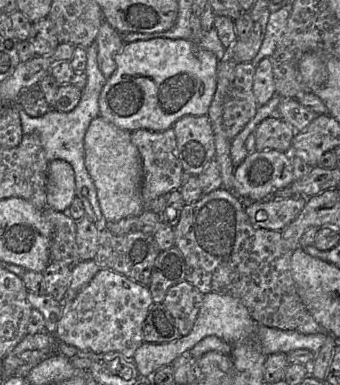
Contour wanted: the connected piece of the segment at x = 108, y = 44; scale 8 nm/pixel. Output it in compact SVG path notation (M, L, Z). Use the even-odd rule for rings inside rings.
M104 20L100 25L96 43L99 69L108 79L116 70L116 55L125 42L122 35Z

